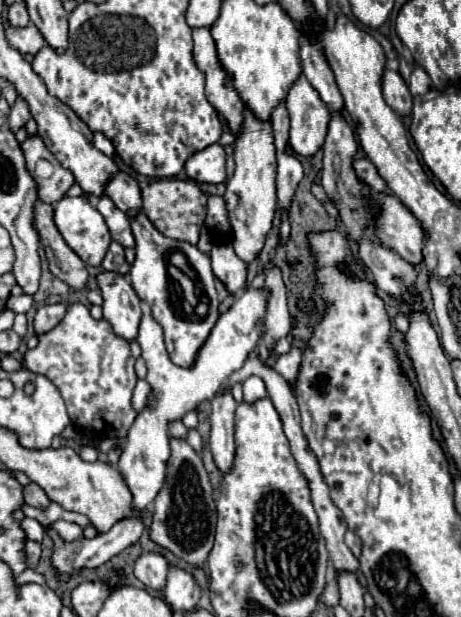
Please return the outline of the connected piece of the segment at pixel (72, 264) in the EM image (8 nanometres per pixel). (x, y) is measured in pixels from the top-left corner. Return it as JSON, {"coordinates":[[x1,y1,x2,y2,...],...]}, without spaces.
{"coordinates":[[36,201,34,205,34,229,38,231,40,245,46,253,50,273,60,281,72,285,74,289,84,289,88,281,88,271,84,261,66,245,62,235,54,225,54,209,48,203]]}

